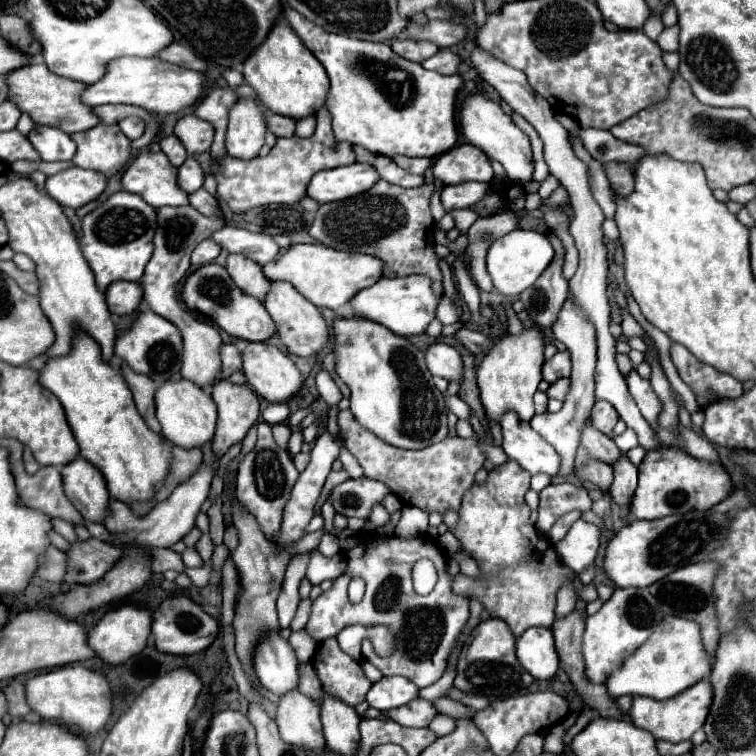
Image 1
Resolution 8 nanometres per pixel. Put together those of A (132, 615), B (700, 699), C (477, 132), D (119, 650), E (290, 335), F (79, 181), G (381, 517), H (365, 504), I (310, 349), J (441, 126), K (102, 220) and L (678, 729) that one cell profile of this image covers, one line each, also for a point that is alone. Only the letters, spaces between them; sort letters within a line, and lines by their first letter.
A D
B L
C
E I
F
G
H
J
K

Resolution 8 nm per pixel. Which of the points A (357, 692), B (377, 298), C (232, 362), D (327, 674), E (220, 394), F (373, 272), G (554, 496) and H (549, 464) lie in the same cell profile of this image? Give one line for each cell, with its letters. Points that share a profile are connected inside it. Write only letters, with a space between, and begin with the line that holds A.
A D
B
C
E
F
G
H

